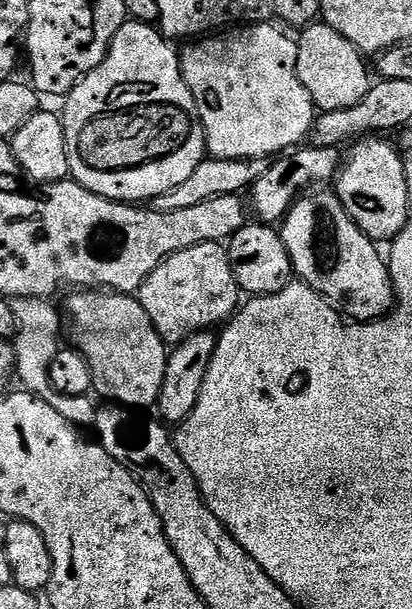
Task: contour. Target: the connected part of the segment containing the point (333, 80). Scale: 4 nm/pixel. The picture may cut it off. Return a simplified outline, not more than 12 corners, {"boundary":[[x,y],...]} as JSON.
{"boundary":[[322,20],[299,31],[298,80],[317,111],[354,108],[365,55]]}

